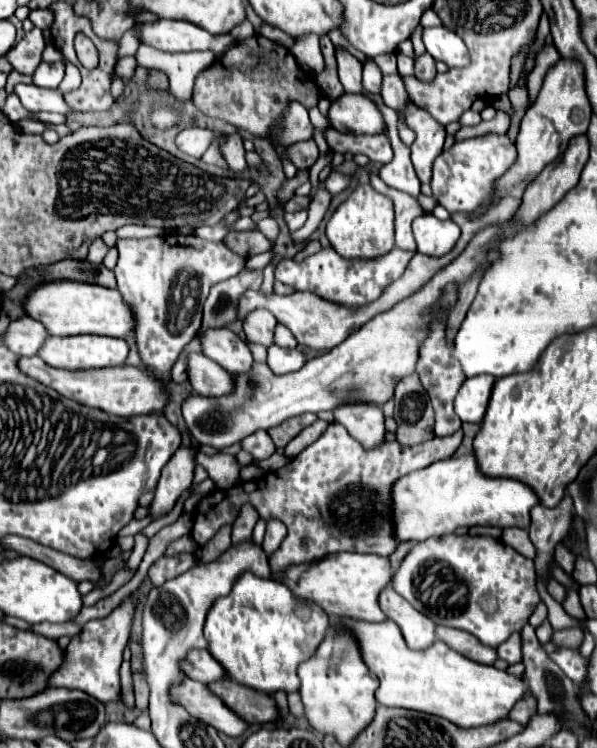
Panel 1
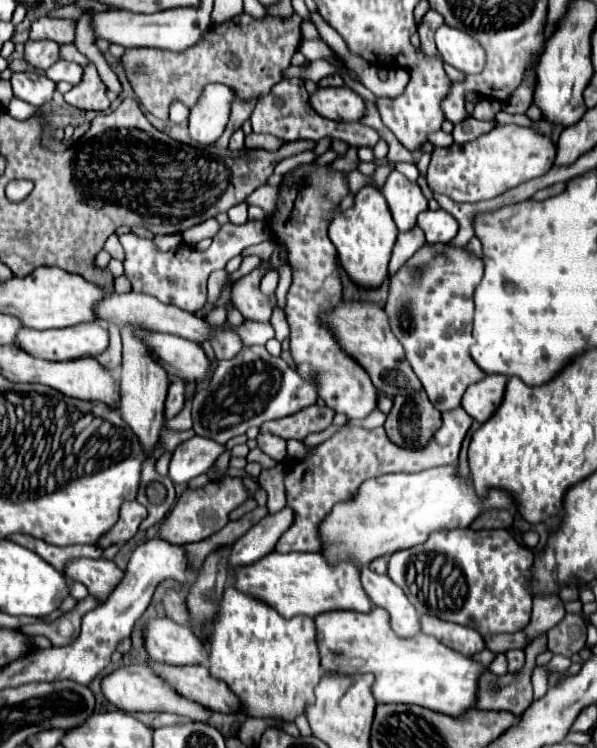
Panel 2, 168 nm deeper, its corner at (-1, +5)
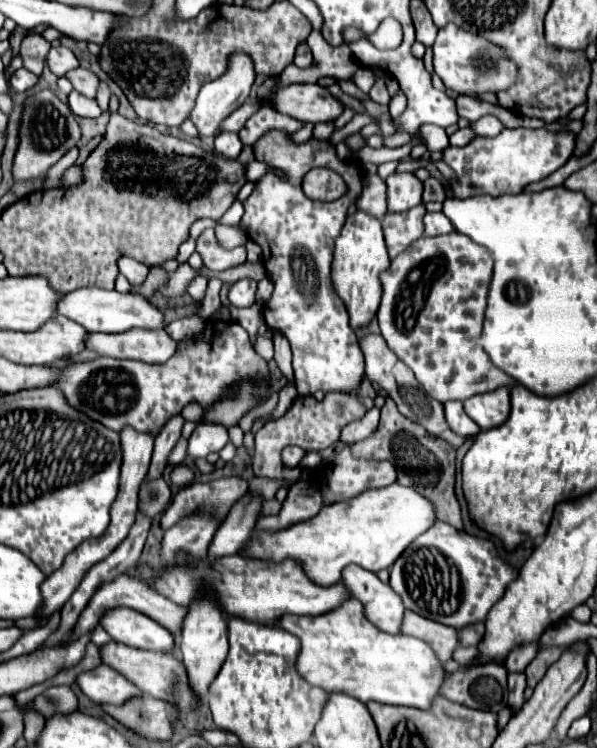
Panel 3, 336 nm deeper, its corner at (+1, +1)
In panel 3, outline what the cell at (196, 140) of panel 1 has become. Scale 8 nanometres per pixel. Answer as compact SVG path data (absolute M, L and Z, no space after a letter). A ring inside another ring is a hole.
M234 51L230 55L230 61L228 61L228 67L226 67L226 73L220 75L218 79L206 83L202 89L200 89L200 95L196 99L196 107L192 111L192 123L196 125L198 133L200 135L214 135L220 121L224 121L230 113L234 113L244 101L248 101L248 95L250 95L250 89L252 89L252 83L254 83L254 63L250 59L248 53L244 51Z

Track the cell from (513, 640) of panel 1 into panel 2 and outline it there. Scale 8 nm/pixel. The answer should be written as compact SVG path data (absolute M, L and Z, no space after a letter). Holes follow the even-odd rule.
M510 649L510 651L506 651L504 655L506 655L506 659L508 659L508 671L510 671L510 673L520 671L520 667L524 665L524 651L520 651L520 649Z

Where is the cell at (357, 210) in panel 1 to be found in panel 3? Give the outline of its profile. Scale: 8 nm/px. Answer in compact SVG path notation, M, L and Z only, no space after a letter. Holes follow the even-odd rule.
M356 211L354 215L350 215L334 245L332 281L334 281L338 297L346 305L346 311L350 315L350 327L354 331L366 327L376 317L376 311L380 305L380 295L382 295L382 283L380 283L378 275L388 265L390 265L390 259L388 259L388 251L384 245L380 219L374 219L374 217L366 215L364 211Z

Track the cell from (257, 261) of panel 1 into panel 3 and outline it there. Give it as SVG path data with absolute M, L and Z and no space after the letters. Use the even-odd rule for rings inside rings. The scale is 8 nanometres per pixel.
M209 279L207 292L200 301L200 307L196 309L196 317L200 317L200 319L208 319L210 315L214 315L216 311L218 311L218 307L221 306L221 300L219 297L219 293L221 287L223 285L222 281L218 281L218 279Z

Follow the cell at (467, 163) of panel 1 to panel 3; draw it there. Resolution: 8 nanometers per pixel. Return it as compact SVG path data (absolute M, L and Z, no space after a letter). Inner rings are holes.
M504 129L500 135L496 137L474 137L468 145L464 147L446 147L444 149L444 163L448 163L456 175L458 181L452 181L452 191L456 197L470 197L470 195L502 195L502 193L520 193L524 191L526 185L536 183L546 179L548 175L552 175L556 169L560 169L574 151L576 143L576 135L572 131L548 131L548 129Z

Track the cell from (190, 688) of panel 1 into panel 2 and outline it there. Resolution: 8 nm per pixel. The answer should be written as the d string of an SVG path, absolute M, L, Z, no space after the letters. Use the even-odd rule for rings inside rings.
M126 665L116 669L114 673L110 673L108 677L102 679L102 693L106 695L106 699L116 705L122 711L134 713L134 711L164 711L164 713L174 713L174 715L182 715L182 717L190 717L194 721L208 721L214 711L180 695L176 689L172 689L172 685L168 681L164 681L160 675L156 675L152 671L150 665Z

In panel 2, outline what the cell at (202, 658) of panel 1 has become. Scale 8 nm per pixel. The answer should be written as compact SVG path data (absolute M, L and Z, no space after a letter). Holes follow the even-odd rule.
M154 619L144 629L146 651L152 661L164 665L206 665L208 651L198 635L170 619Z

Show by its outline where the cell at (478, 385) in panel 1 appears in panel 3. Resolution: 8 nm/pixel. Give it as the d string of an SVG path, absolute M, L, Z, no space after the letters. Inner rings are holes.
M500 387L498 391L474 395L464 401L464 409L480 429L494 429L510 415L510 389Z

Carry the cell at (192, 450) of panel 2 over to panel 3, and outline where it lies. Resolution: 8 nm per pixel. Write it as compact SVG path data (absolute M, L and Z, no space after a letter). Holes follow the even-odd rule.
M198 423L188 443L188 457L206 457L208 453L220 451L228 443L228 429L220 423Z

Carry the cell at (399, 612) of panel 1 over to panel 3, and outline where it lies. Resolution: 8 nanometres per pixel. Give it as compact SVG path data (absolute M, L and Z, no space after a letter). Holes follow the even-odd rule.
M350 565L342 571L342 583L346 589L360 599L364 605L364 615L380 631L400 633L400 623L404 615L404 605L390 585L382 583L376 573L366 571L358 565Z

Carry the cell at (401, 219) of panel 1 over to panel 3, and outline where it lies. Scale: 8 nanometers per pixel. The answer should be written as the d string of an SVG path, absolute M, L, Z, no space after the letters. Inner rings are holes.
M392 173L388 185L388 211L408 211L422 203L422 181L414 173Z

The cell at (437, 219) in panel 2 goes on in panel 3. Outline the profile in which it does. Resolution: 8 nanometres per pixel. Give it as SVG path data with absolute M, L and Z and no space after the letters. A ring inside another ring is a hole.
M426 213L424 225L426 225L426 235L430 235L430 237L444 235L444 233L450 233L454 229L450 219L444 213Z

